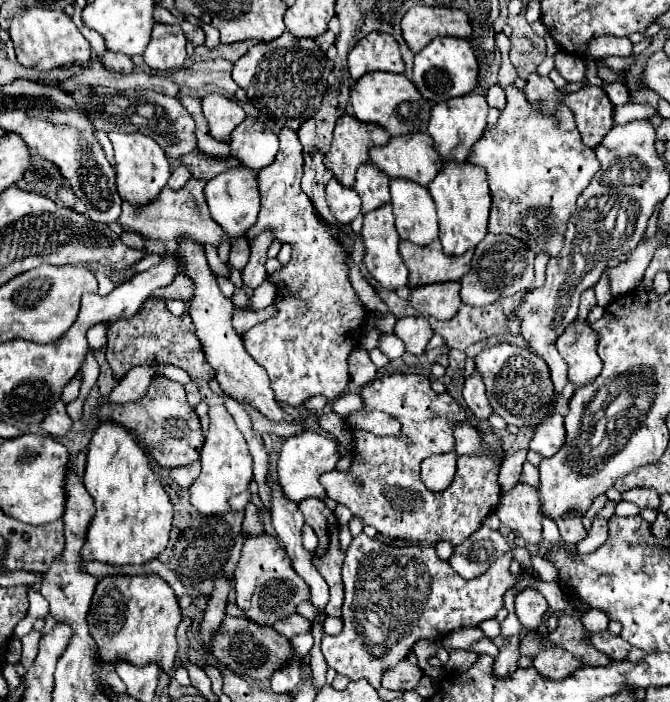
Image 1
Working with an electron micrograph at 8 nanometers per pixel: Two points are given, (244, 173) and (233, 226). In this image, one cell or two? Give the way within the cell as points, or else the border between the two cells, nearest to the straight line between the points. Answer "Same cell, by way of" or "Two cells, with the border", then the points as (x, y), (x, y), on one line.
Same cell, by way of (229, 222)

